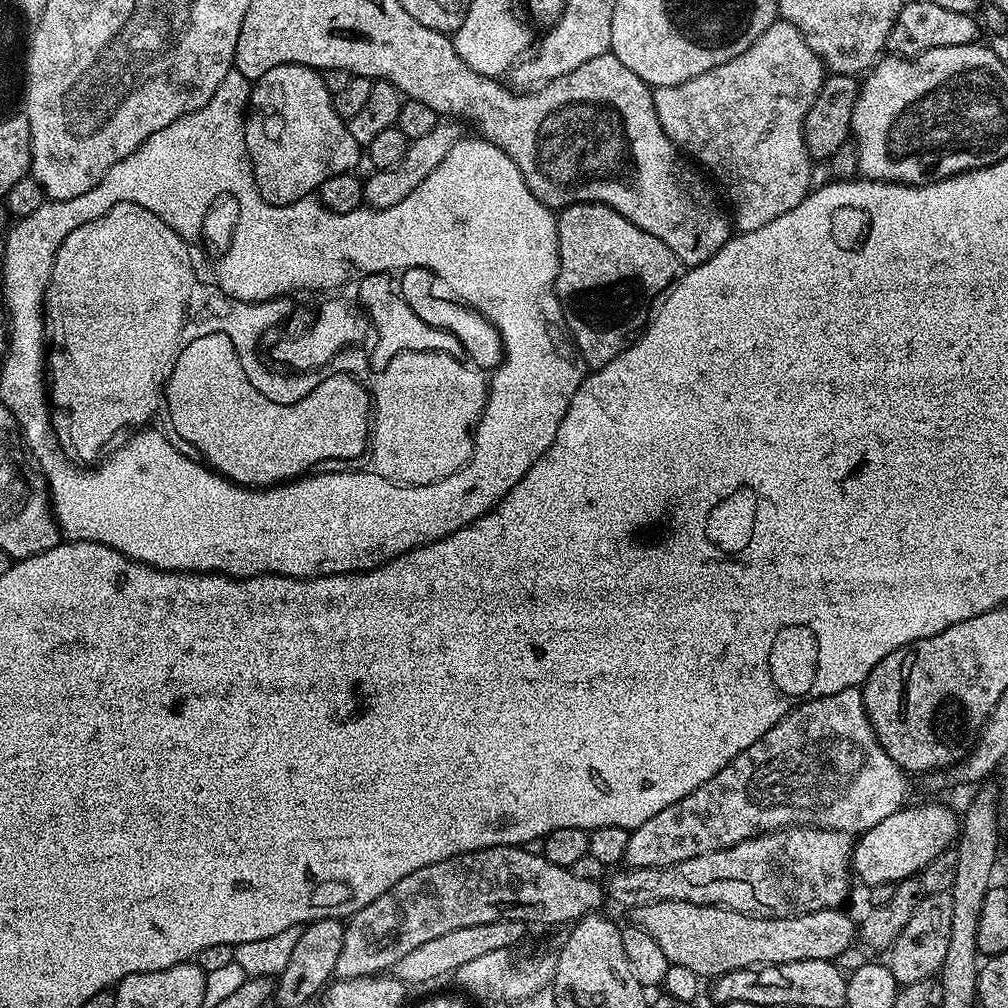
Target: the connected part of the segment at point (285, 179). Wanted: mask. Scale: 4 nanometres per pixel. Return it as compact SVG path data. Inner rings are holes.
M283 64L266 70L255 81L250 107L244 118L246 150L254 170L254 182L268 204L293 204L309 199L334 174L353 171L362 160L362 146L354 142L347 123L336 113L332 105L332 93L326 86L323 75L305 64Z

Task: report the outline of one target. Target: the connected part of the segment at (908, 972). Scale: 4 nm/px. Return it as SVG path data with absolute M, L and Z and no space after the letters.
M929 892L918 902L914 914L910 914L910 922L898 934L886 963L894 974L897 985L922 984L939 973L946 957L950 943L950 922L953 921L953 903L950 892Z

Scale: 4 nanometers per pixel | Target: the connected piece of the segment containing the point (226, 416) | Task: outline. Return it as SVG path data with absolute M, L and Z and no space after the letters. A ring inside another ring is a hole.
M212 330L212 332L204 332L200 336L196 336L194 340L186 342L186 346L176 354L170 370L166 376L162 376L162 386L158 390L158 404L162 404L166 408L166 414L170 416L170 424L172 424L172 432L168 435L168 441L172 443L178 451L187 456L204 456L204 460L208 460L208 464L216 464L216 468L220 468L220 472L228 480L233 480L235 484L243 484L245 488L271 488L273 484L287 484L289 480L298 480L302 476L315 473L317 469L332 470L337 466L347 466L349 469L356 470L361 467L360 464L369 459L370 441L372 439L372 418L324 418L318 416L322 414L320 410L284 410L278 406L268 406L262 404L262 400L250 400L248 396L238 396L238 394L230 394L230 388L226 390L226 386L220 386L220 382L230 374L232 366L234 366L234 358L228 356L228 344L234 346L236 342L232 340L230 334L222 332L222 330Z

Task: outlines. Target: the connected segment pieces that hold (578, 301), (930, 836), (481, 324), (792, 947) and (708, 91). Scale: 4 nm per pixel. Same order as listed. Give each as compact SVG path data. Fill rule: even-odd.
M572 204L559 209L556 218L560 269L556 275L556 297L576 349L589 369L604 368L640 339L654 312L654 305L668 295L686 271L674 250L654 234L646 234L618 210L605 204Z
M920 804L917 808L905 806L890 818L882 818L878 826L859 833L852 849L852 871L855 879L864 884L895 885L915 877L938 854L957 842L958 816L944 804Z
M410 267L401 271L398 287L403 301L410 306L410 310L418 315L418 318L435 328L444 328L447 332L454 333L462 342L467 359L484 372L490 372L498 368L504 359L504 347L497 328L480 312L476 312L468 305L461 304L455 299L442 298L432 294L430 285L435 285L436 279L432 272L424 267Z
M659 900L658 902L650 902L646 906L636 906L630 912L631 923L636 924L642 930L646 930L646 934L650 934L650 938L654 938L654 942L658 942L658 946L662 946L662 954L666 954L669 965L685 967L699 978L715 978L722 974L730 974L730 970L742 970L743 968L754 968L762 964L781 964L782 962L802 962L803 960L830 960L839 961L839 956L851 946L852 940L857 939L858 924L855 919L844 913L840 908L827 908L826 910L818 910L817 912L807 912L801 916L758 916L746 912L735 912L733 908L722 908L714 904L691 904L685 900Z
M778 18L754 43L746 46L746 50L742 50L742 54L738 54L738 58L730 58L730 62L722 62L722 66L714 66L714 70L706 70L706 74L698 74L698 78L690 78L690 82L682 82L678 86L666 86L653 91L652 101L656 107L656 113L660 115L664 133L672 139L673 144L681 153L687 154L697 165L705 164L720 179L720 184L724 187L729 202L732 203L730 220L737 233L753 232L766 226L766 222L774 222L774 218L782 218L782 214L794 210L794 206L798 206L798 202L802 202L808 197L808 193L813 187L812 167L814 167L814 161L812 155L808 153L808 147L804 141L804 119L810 106L814 106L814 98L818 98L818 90L823 86L825 79L824 64L818 58L818 54L814 54L814 50L810 50L810 46L806 46L806 38L802 38L798 26Z

